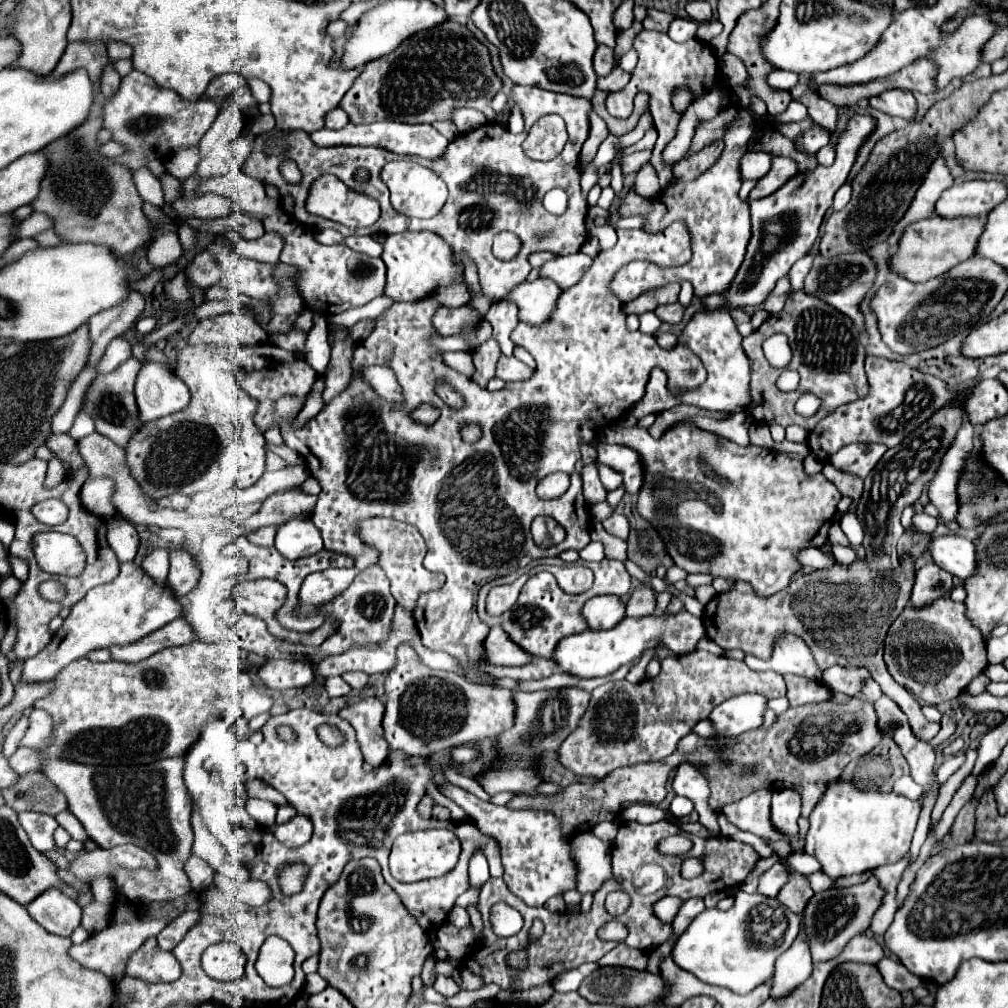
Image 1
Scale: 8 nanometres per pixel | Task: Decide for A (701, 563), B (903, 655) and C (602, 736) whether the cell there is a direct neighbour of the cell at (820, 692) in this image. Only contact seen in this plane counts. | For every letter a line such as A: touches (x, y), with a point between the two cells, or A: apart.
A: apart
B: apart
C: touches (785, 685)

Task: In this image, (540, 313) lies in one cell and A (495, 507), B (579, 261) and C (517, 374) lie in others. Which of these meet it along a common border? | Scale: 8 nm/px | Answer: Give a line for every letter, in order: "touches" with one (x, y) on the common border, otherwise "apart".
A: touches (549, 316)
B: touches (552, 280)
C: apart

